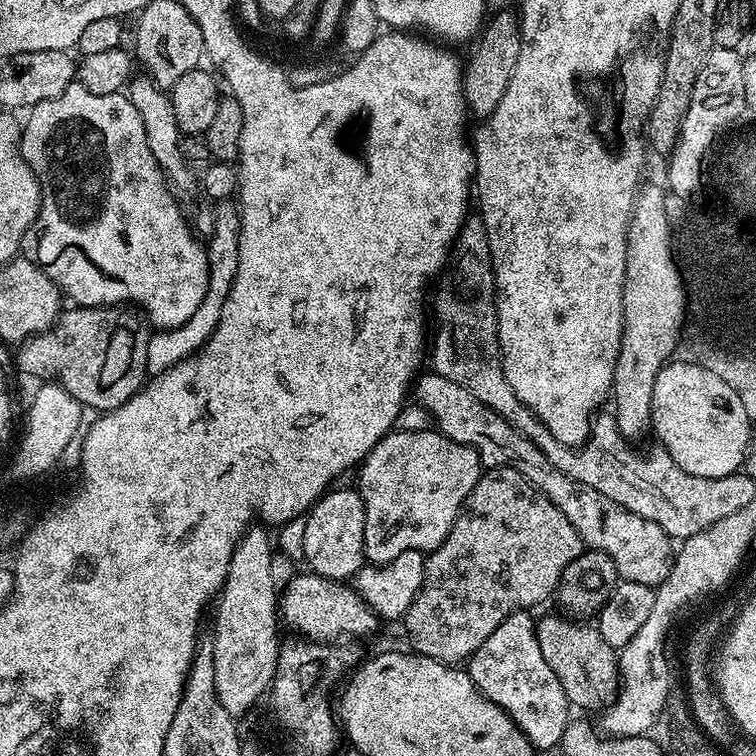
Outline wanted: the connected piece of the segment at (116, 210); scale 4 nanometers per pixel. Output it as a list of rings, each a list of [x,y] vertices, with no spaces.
[[[74,82],[58,94],[58,98],[46,98],[46,102],[38,102],[27,113],[20,133],[20,149],[27,158],[27,162],[34,170],[40,183],[40,212],[36,221],[26,230],[22,245],[23,259],[34,262],[60,287],[65,297],[72,299],[73,305],[82,308],[106,308],[109,306],[135,306],[142,310],[147,323],[156,330],[177,328],[190,322],[194,310],[202,306],[202,298],[206,298],[208,289],[208,254],[201,237],[194,231],[193,225],[188,224],[186,217],[180,213],[180,204],[177,193],[170,187],[167,176],[160,171],[154,154],[146,142],[146,130],[142,130],[142,118],[138,110],[128,101],[127,95],[115,92],[114,94],[94,94],[86,90],[79,82]]]

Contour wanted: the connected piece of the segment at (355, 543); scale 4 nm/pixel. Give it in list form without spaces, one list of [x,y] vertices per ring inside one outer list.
[[[340,487],[325,492],[307,513],[304,520],[305,537],[302,538],[305,547],[303,563],[317,576],[348,582],[366,564],[364,559],[366,514],[364,499],[360,497],[359,491],[355,487]]]

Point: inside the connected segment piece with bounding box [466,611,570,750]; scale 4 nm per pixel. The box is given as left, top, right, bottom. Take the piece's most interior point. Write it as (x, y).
(509, 669)

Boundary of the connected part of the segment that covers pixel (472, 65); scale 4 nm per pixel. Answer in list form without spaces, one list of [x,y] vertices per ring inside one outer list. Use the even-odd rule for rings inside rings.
[[[511,11],[497,12],[483,25],[475,41],[476,49],[463,65],[464,101],[473,117],[487,118],[492,115],[494,106],[498,106],[498,102],[502,102],[502,94],[506,94],[506,86],[510,86],[514,66],[518,66],[518,54],[522,50],[520,21],[517,13]]]

